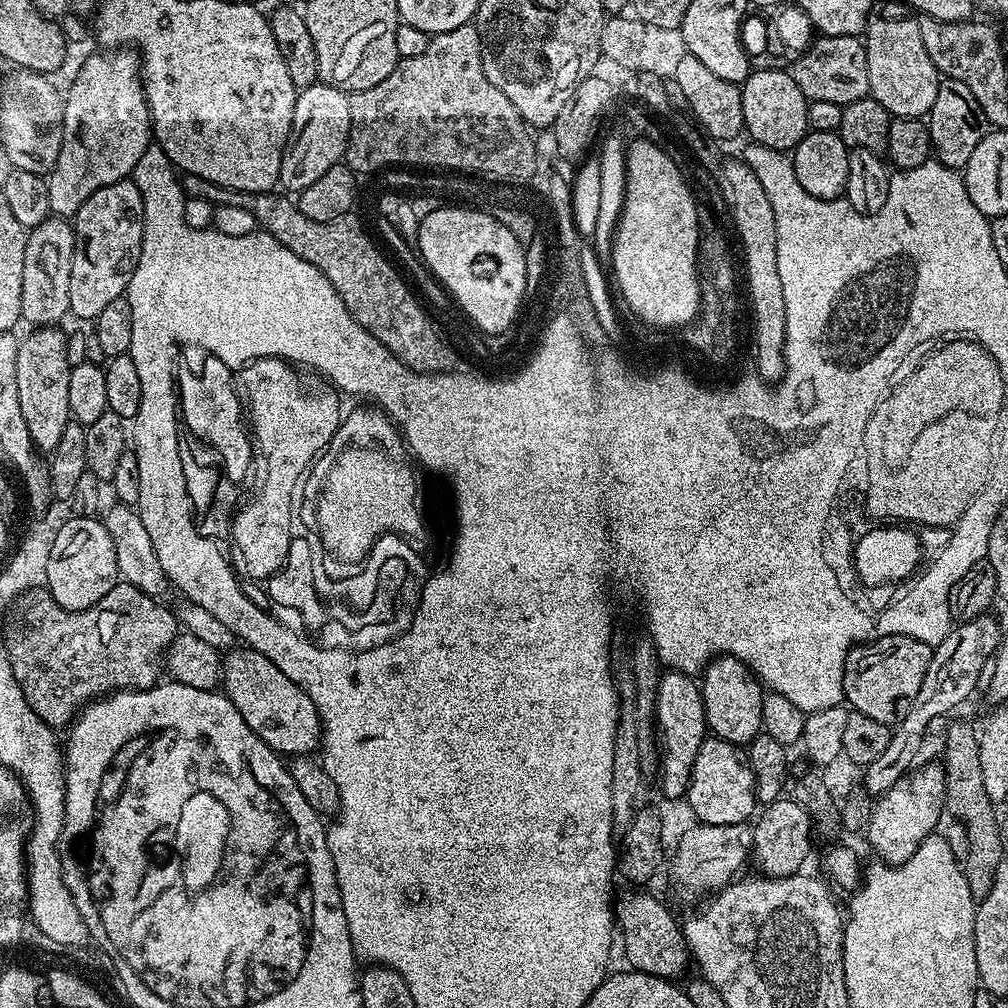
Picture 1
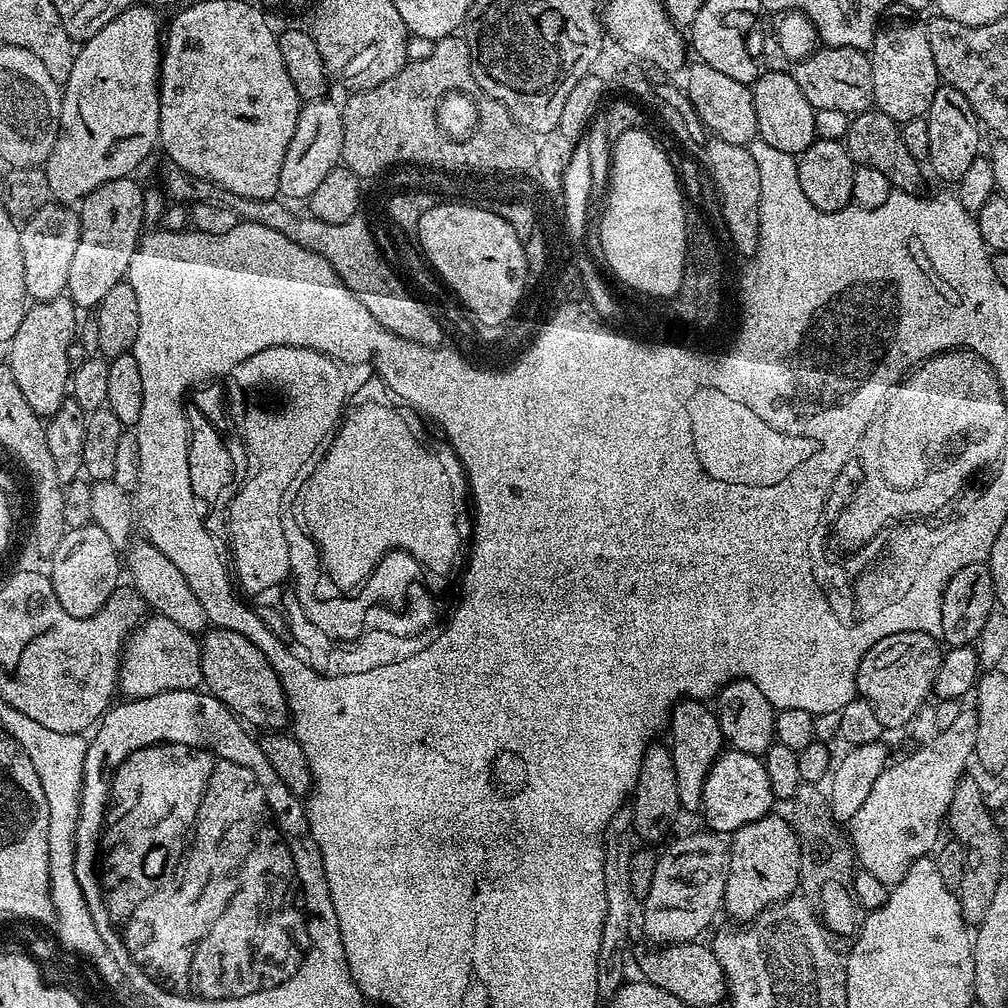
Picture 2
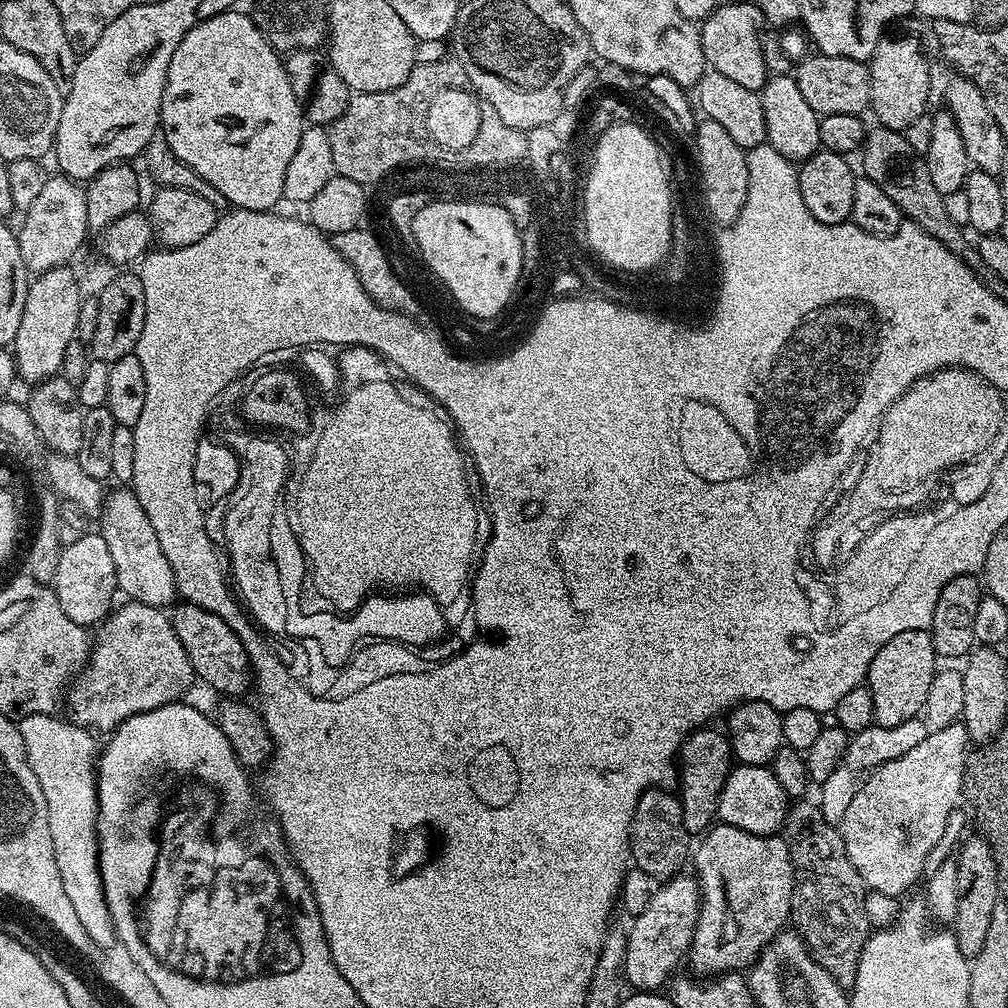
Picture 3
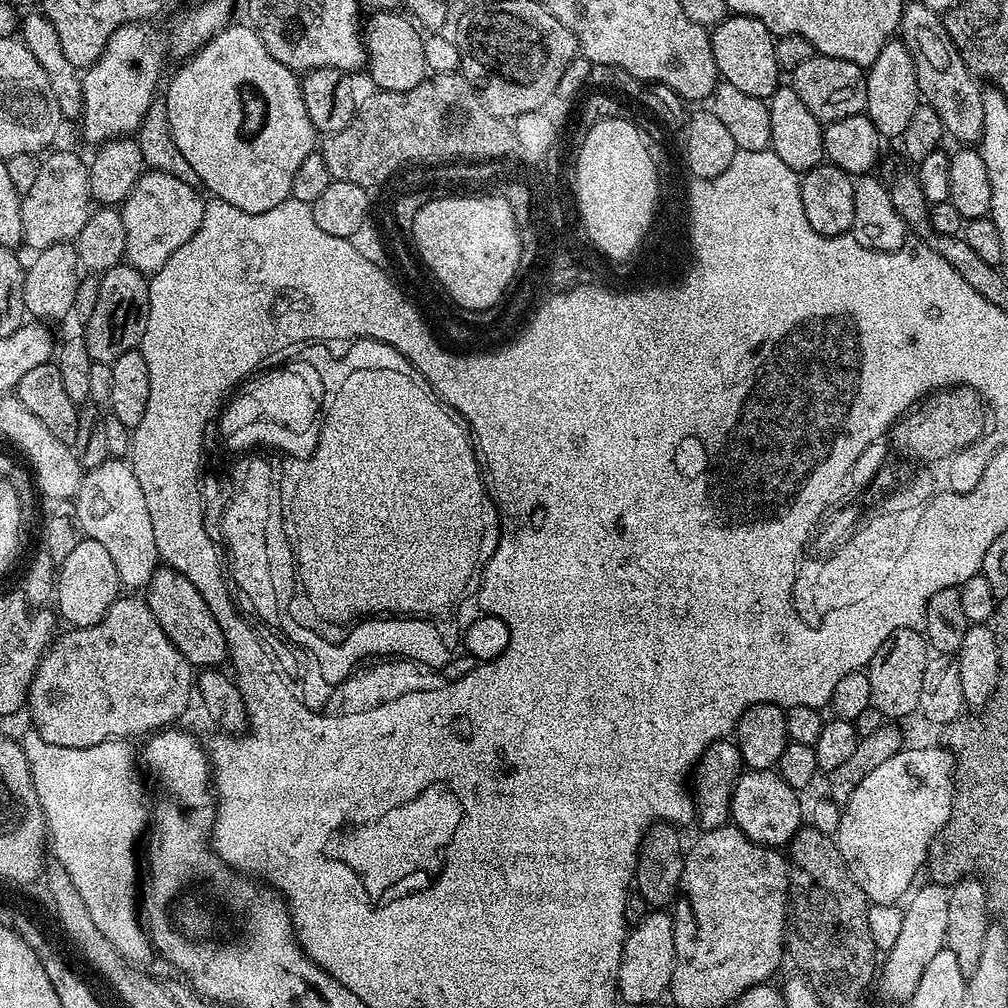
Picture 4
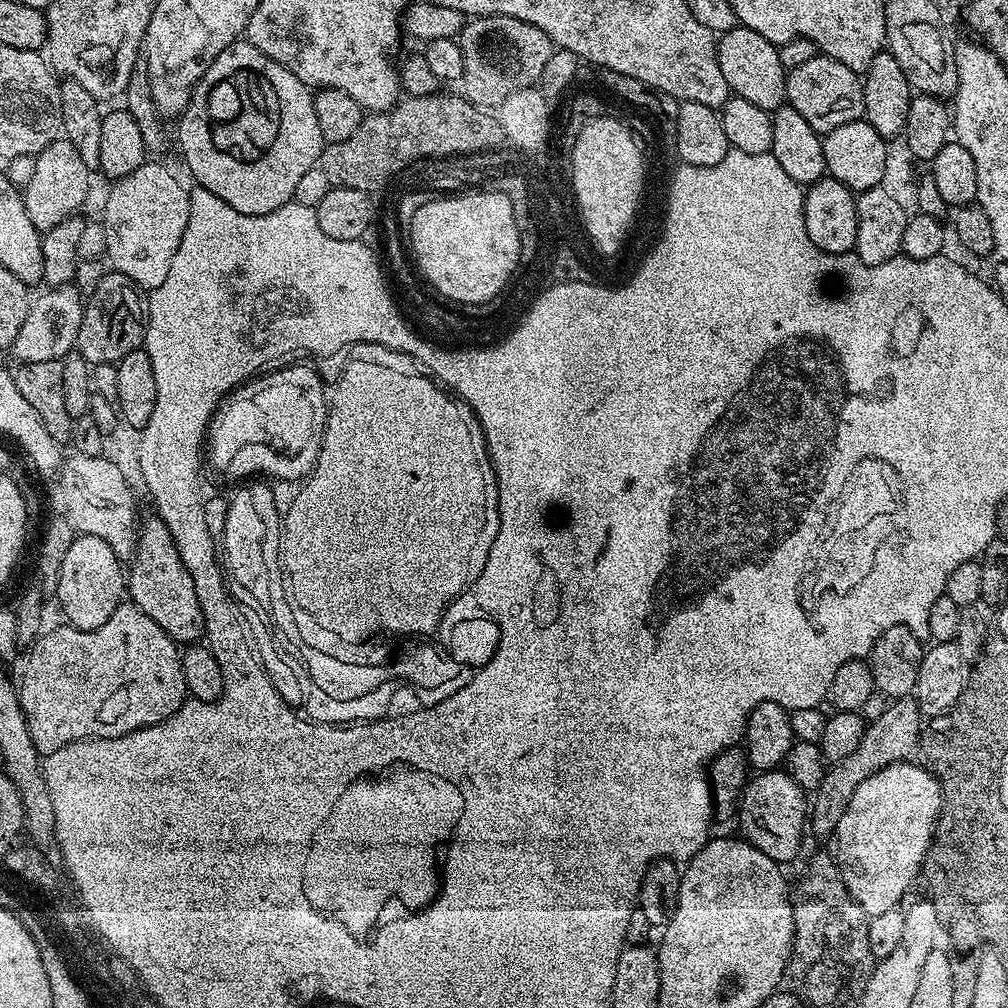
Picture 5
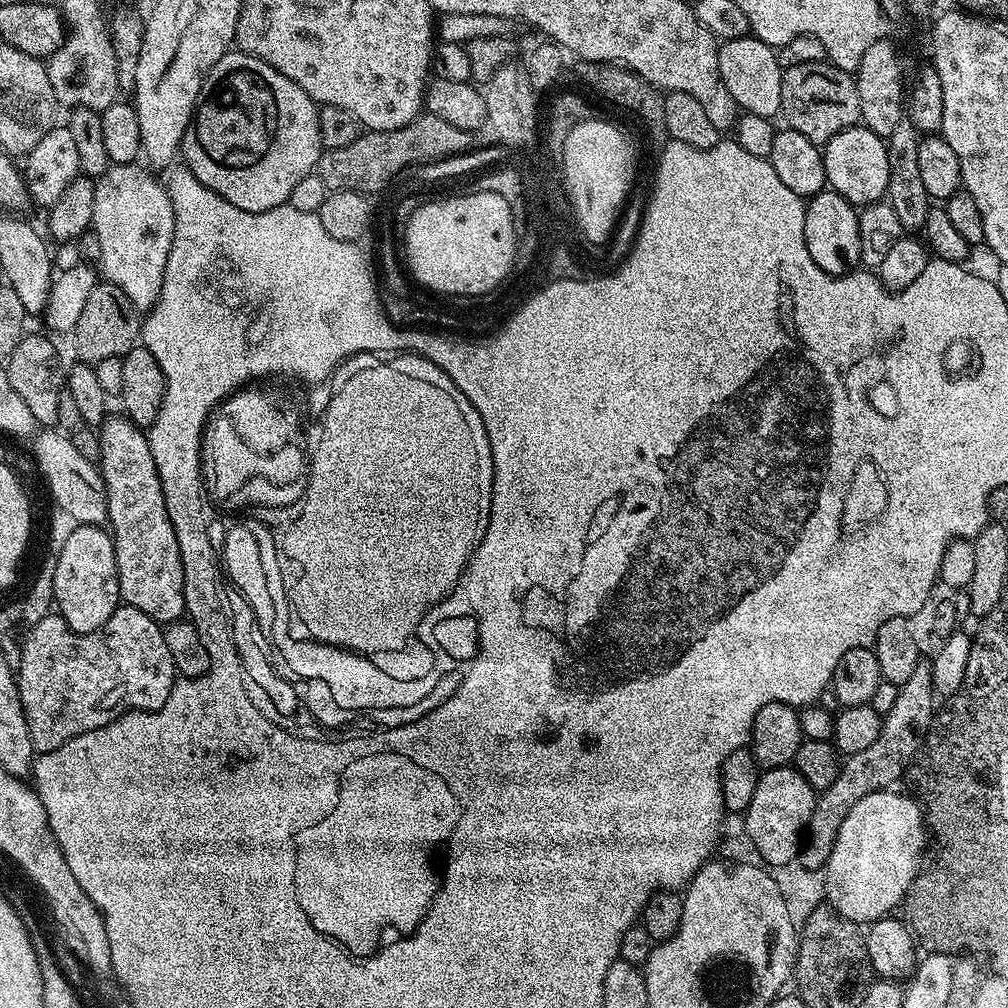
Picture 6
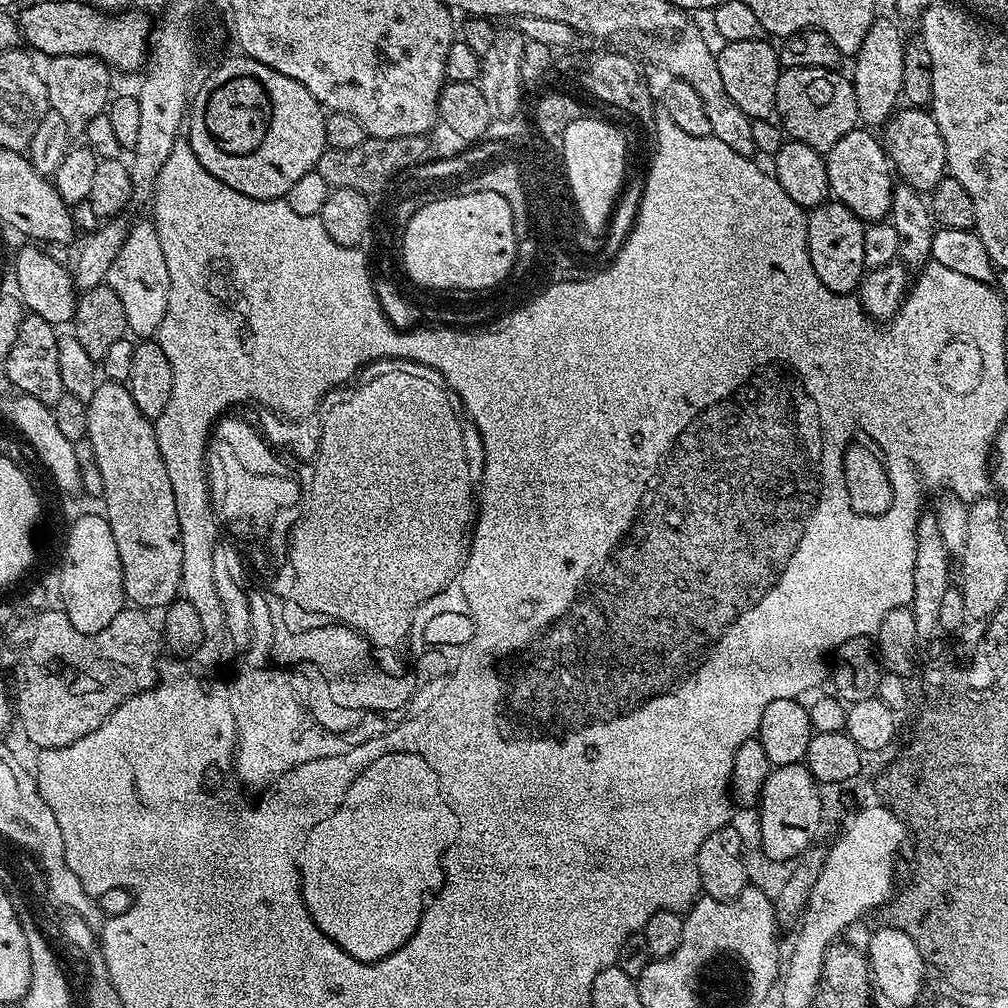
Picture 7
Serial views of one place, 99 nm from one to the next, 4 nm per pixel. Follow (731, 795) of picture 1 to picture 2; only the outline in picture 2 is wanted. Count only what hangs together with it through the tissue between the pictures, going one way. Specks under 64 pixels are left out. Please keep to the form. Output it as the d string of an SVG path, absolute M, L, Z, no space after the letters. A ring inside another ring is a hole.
M721 751L706 778L702 790L702 817L709 829L717 834L731 834L758 818L773 811L774 797L770 790L770 778L766 774L763 759L745 752Z

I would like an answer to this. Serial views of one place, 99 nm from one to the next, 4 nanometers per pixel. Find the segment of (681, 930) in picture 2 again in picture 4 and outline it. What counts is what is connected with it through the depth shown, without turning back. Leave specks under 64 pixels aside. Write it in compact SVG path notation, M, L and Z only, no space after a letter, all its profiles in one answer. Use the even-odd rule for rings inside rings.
M652 910L641 924L635 925L625 935L618 977L618 996L623 1003L625 1000L628 1004L652 1004L663 996L665 999L672 986L672 971L676 957L674 928L673 917L667 911Z

